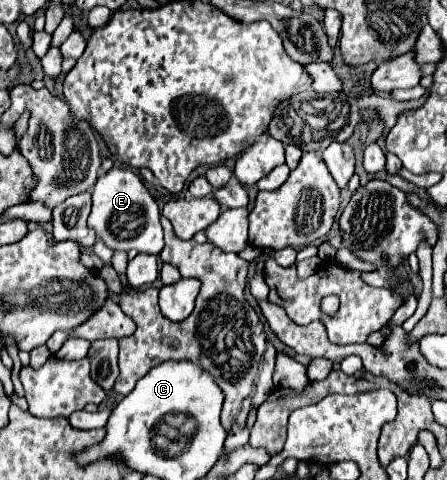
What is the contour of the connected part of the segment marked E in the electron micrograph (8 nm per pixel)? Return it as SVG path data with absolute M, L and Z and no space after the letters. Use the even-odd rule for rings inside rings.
M111 168L107 174L99 176L93 188L93 210L89 216L89 228L93 228L111 250L159 254L163 248L163 228L159 218L161 214L157 202L145 188L139 174L135 174L131 168Z

